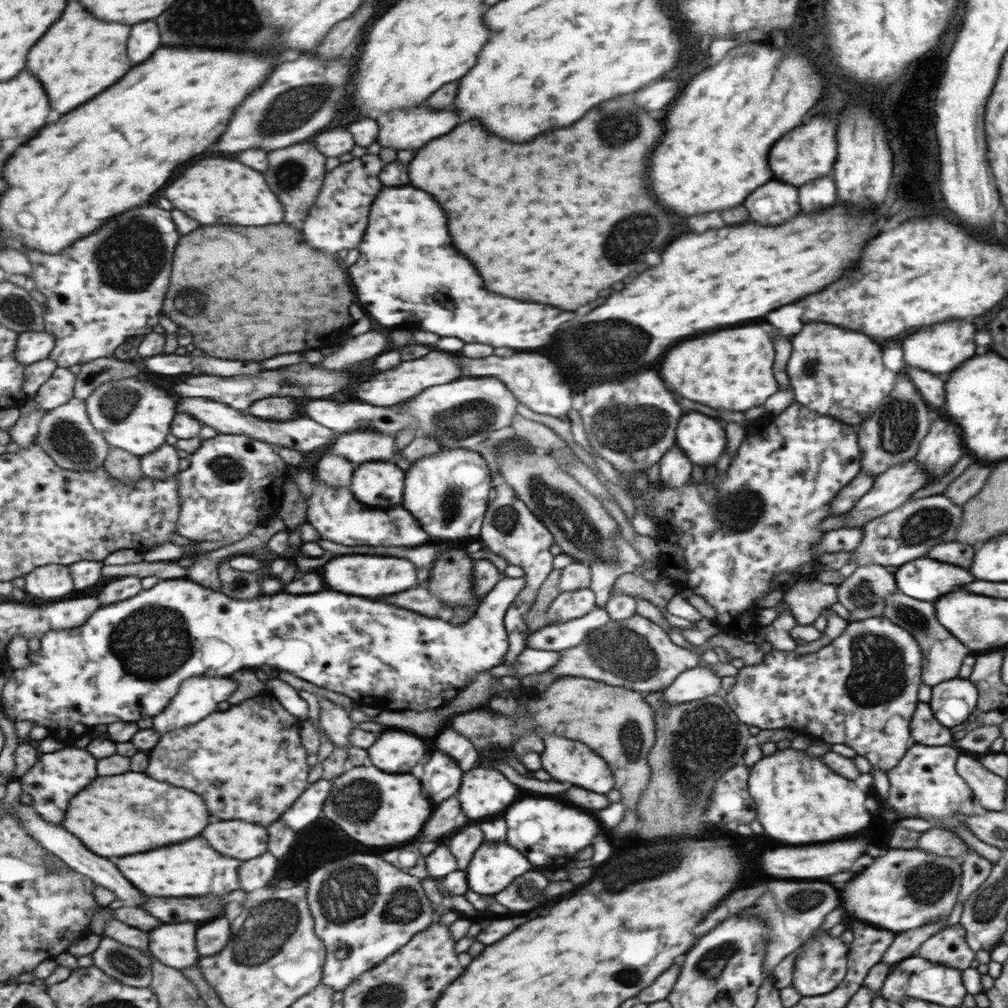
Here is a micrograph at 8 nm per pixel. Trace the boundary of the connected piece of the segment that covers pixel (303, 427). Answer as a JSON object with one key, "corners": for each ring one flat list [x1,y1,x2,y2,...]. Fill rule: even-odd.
{"corners":[[183,398,179,404,179,412,192,414,197,420,200,420,204,425,211,426,218,433,243,434,255,440,265,440,275,444,278,448,285,447,303,453,313,452,323,445,333,445,331,442,335,442,339,436,339,433,307,416,299,416,293,420,270,421,260,419,251,413,244,413,229,404,223,404,222,401,213,402,207,398]]}

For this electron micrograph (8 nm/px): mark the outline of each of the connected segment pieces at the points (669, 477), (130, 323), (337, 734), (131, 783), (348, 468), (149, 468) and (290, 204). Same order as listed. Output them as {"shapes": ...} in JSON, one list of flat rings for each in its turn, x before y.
{"shapes":[[[670,448,658,460,659,480,663,486,681,490,690,482,692,464,685,453,680,448]],[[143,206,111,218,111,224,99,228,95,236,87,236,87,240,81,240,75,248,57,256,23,248,33,267,30,278,35,282,35,289,46,297,45,326,47,332,56,338,56,347,50,357,58,362,59,367,69,368,97,358,113,357,113,352,131,336,143,337,153,332,153,326,159,324,163,314,171,282,173,254,179,238,179,230,169,210]],[[329,699,319,702,321,727,337,748,350,748,350,734,356,723,349,718,349,711,344,706]],[[127,772,99,778,87,792,79,792,71,802,71,812,67,812,67,824,63,826,79,836,91,852,113,858,197,838,207,824,209,810,199,794,157,782,143,772]],[[326,453,317,464,317,480,325,482,331,488,350,488,356,468,345,457]],[[165,443,158,451,142,459,143,473,153,480,167,480,181,471,181,460,177,446]],[[311,141,280,148,269,153,269,172,267,182,271,184,271,190,287,204,287,220,285,222,301,222,310,214,311,207,318,199,326,180,327,157]]]}

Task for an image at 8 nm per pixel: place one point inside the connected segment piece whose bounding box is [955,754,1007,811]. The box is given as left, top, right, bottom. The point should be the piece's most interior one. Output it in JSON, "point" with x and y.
{"point":[989,789]}

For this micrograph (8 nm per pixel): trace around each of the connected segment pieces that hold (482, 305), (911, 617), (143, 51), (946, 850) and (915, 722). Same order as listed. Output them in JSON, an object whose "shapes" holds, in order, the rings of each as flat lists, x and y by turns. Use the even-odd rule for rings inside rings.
{"shapes":[[[415,186,382,188,371,209,365,238,358,246,361,256,357,264,351,266,351,278,355,280,359,302,383,326,399,326,409,322,439,336,455,336,465,342,481,342,493,348,537,348,551,344,561,324,573,318,573,312,505,298,487,290,483,286,485,280,481,278,473,262,455,248,449,234,449,218,441,204,435,200,435,196]],[[901,592,889,593,884,602,885,608,881,612,881,617,899,625,899,628,906,629,917,641,921,654,923,654,923,662,928,662,927,664,921,664,921,682,927,684,927,686,934,687,936,684,957,677,961,660,969,654,969,650,961,642,957,642,941,624,937,624,931,602,913,600,909,596,901,594],[937,662,941,662,941,664,937,664]],[[155,20,133,26,129,40,129,56,135,64,141,64,147,56,153,56,153,52,159,46,161,46,161,32]],[[937,827,921,832,916,847,931,854,948,857,961,857,968,850,967,844,951,831]],[[919,703,910,720,910,735,914,742,923,746,949,745,953,740,950,730,941,726,927,703]]]}

